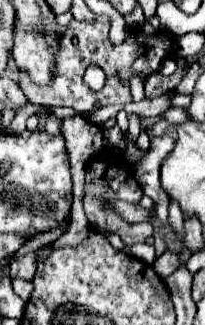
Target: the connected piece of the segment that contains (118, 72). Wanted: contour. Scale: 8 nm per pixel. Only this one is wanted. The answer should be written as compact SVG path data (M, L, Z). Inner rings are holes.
M98 16L94 22L70 22L68 30L62 38L62 54L58 54L56 84L42 90L40 86L34 86L34 82L30 82L30 78L26 78L26 74L20 74L18 84L24 90L26 98L34 104L72 106L78 114L88 114L96 102L100 102L102 106L132 102L130 88L128 88L128 78L132 74L140 74L142 78L146 78L152 72L156 72L160 68L160 62L171 53L173 40L170 37L166 39L165 36L160 38L160 36L146 36L142 32L136 32L134 40L132 40L132 36L128 36L122 46L112 46L110 40L108 40L108 28L110 28L110 22L108 22L106 16ZM74 36L78 38L76 46L72 44ZM88 64L100 66L108 76L106 86L100 92L90 92L86 88L86 84L82 84L82 76L84 76L84 70L86 70ZM116 78L122 78L122 82L116 80Z

